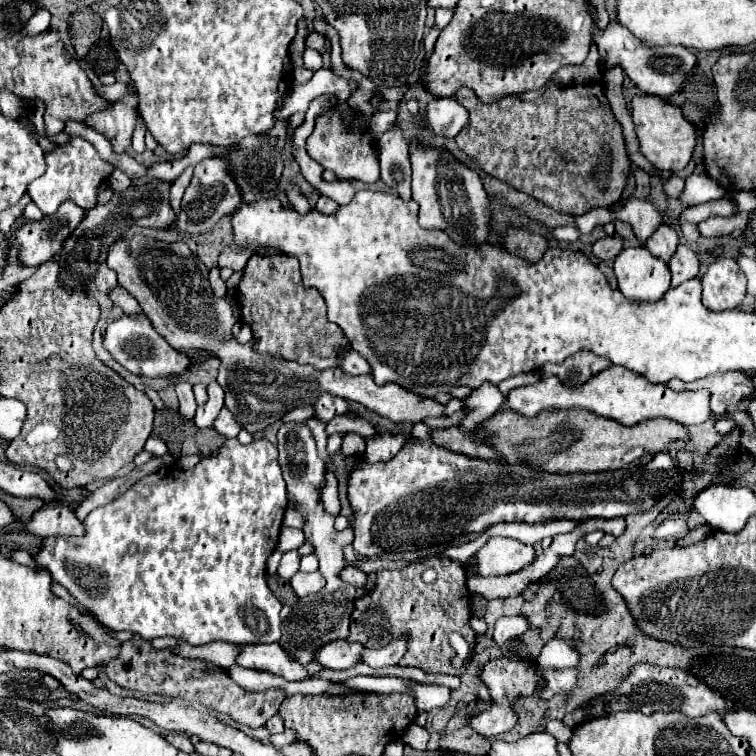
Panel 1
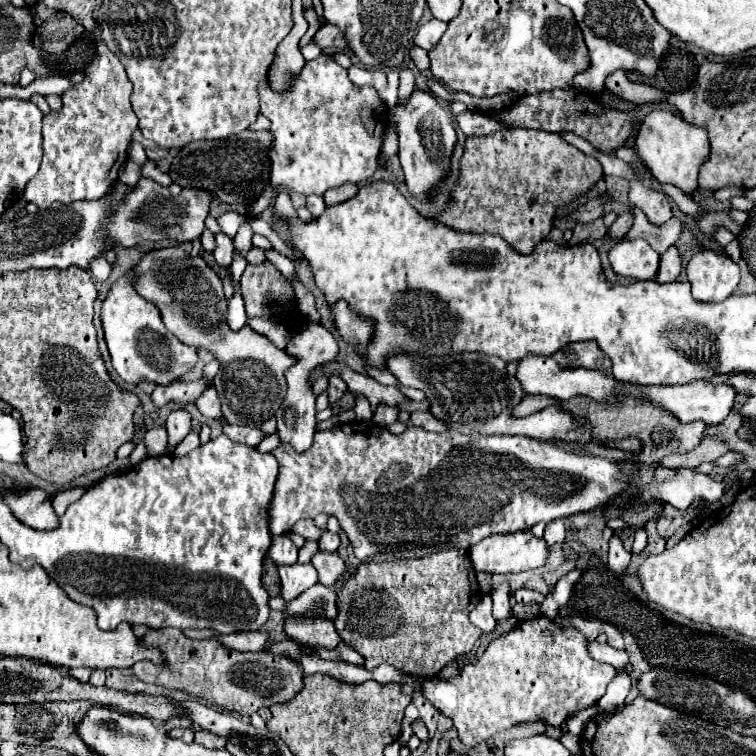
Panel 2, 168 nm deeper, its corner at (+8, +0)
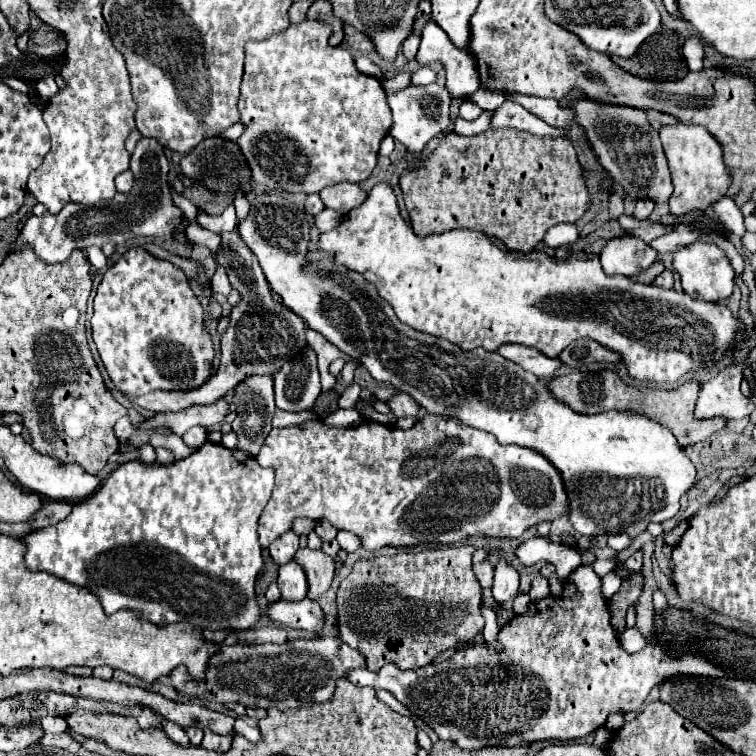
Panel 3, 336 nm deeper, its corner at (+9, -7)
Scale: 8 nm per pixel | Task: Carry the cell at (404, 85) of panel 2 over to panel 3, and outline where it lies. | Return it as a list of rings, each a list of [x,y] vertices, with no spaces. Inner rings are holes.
[[[435,22],[423,28],[417,62],[419,66],[429,66],[431,62],[443,64],[447,70],[447,90],[455,98],[467,98],[479,90],[475,62],[467,52],[459,50]]]

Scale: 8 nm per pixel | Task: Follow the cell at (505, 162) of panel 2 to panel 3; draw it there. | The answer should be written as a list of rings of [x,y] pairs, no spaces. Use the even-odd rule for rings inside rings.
[[[483,132],[475,136],[447,134],[439,148],[415,170],[401,174],[401,190],[411,226],[417,236],[443,234],[447,230],[467,228],[501,240],[509,250],[531,252],[543,240],[547,230],[561,222],[577,222],[591,208],[589,188],[575,146],[563,140],[547,140],[529,132]]]

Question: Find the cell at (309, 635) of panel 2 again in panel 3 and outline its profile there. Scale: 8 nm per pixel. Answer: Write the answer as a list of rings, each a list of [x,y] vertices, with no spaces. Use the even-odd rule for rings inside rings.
[[[305,598],[301,602],[279,600],[275,604],[269,604],[267,614],[275,624],[279,624],[287,630],[307,630],[317,636],[321,634],[323,624],[325,624],[321,606],[309,598]]]

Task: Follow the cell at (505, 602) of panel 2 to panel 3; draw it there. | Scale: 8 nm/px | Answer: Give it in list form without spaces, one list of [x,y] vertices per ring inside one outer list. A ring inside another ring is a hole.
[[[503,558],[495,566],[495,578],[493,578],[493,598],[497,604],[515,600],[519,594],[519,574],[517,570]]]

